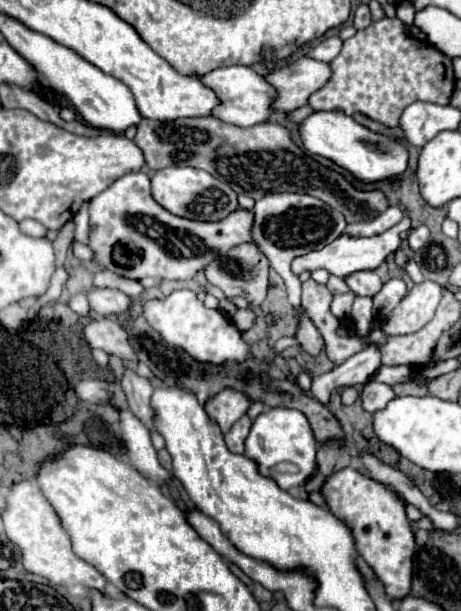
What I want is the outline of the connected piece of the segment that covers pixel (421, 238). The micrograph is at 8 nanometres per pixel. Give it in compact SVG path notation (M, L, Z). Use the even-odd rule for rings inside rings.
M419 225L417 229L411 231L411 235L409 235L409 239L407 239L409 249L411 249L411 251L419 251L419 249L427 243L427 239L429 239L429 229L427 229L425 225Z

